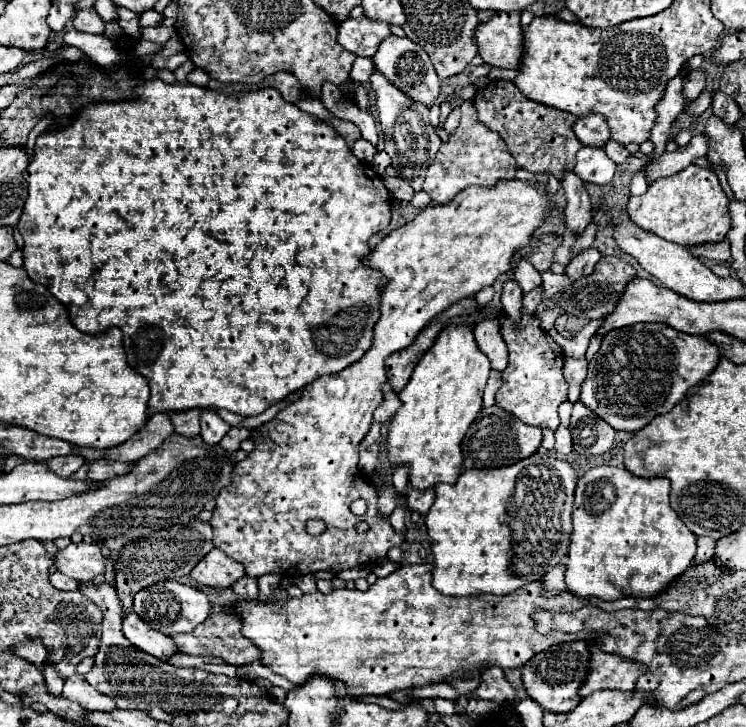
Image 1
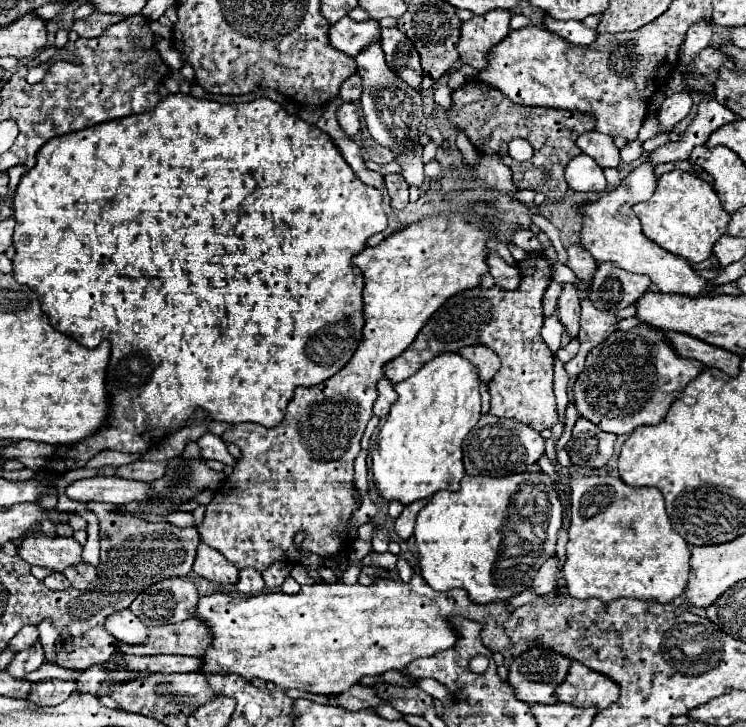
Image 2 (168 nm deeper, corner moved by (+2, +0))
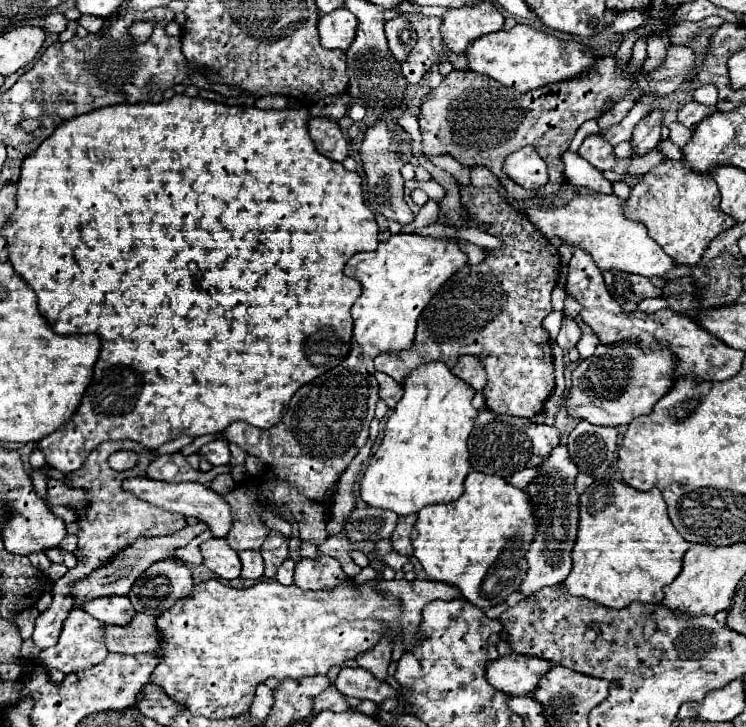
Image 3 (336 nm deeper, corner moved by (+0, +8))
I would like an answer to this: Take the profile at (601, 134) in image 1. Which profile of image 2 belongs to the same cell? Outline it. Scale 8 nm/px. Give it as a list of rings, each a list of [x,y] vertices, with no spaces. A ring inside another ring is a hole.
[[[585,132],[577,138],[577,146],[583,150],[583,154],[591,156],[601,168],[617,168],[621,158],[619,150],[613,144],[613,138],[601,132]]]

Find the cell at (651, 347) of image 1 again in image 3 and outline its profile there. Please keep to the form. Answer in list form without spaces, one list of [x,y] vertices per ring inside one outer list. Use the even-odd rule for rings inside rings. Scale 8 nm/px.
[[[619,340],[615,344],[599,344],[595,354],[581,360],[579,366],[573,370],[573,386],[567,396],[567,410],[573,418],[589,420],[597,426],[623,426],[639,416],[647,416],[653,412],[655,404],[673,388],[673,374],[677,368],[677,360],[669,350],[643,350],[639,342]]]

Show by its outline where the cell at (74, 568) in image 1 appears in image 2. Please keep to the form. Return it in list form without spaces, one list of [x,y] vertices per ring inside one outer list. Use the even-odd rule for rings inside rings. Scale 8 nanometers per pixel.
[[[33,532],[17,542],[17,552],[25,562],[45,566],[55,572],[81,562],[81,546],[73,538],[47,536],[43,532]]]

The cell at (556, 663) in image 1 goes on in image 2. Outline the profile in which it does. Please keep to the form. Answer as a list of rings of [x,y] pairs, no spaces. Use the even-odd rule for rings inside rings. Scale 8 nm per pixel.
[[[529,648],[523,654],[519,654],[517,658],[513,658],[505,682],[509,686],[513,686],[513,692],[523,702],[529,702],[529,704],[555,704],[557,702],[555,688],[565,680],[569,666],[571,666],[571,660],[557,654],[557,652],[553,652],[553,650]]]

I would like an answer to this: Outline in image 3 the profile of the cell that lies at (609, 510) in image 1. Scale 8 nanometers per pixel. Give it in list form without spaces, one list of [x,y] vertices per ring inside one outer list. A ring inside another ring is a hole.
[[[595,480],[579,496],[579,530],[571,552],[573,568],[565,586],[573,596],[583,596],[609,608],[623,608],[629,602],[661,602],[663,588],[679,576],[689,546],[691,544],[675,530],[675,526],[671,526],[661,490],[653,488],[649,492],[639,492],[625,482]]]

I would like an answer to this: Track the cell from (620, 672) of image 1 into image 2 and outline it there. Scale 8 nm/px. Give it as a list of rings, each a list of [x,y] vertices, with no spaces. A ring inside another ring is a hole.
[[[571,662],[565,682],[557,686],[557,700],[577,708],[603,710],[617,702],[619,686],[611,678],[589,670],[581,662]]]

